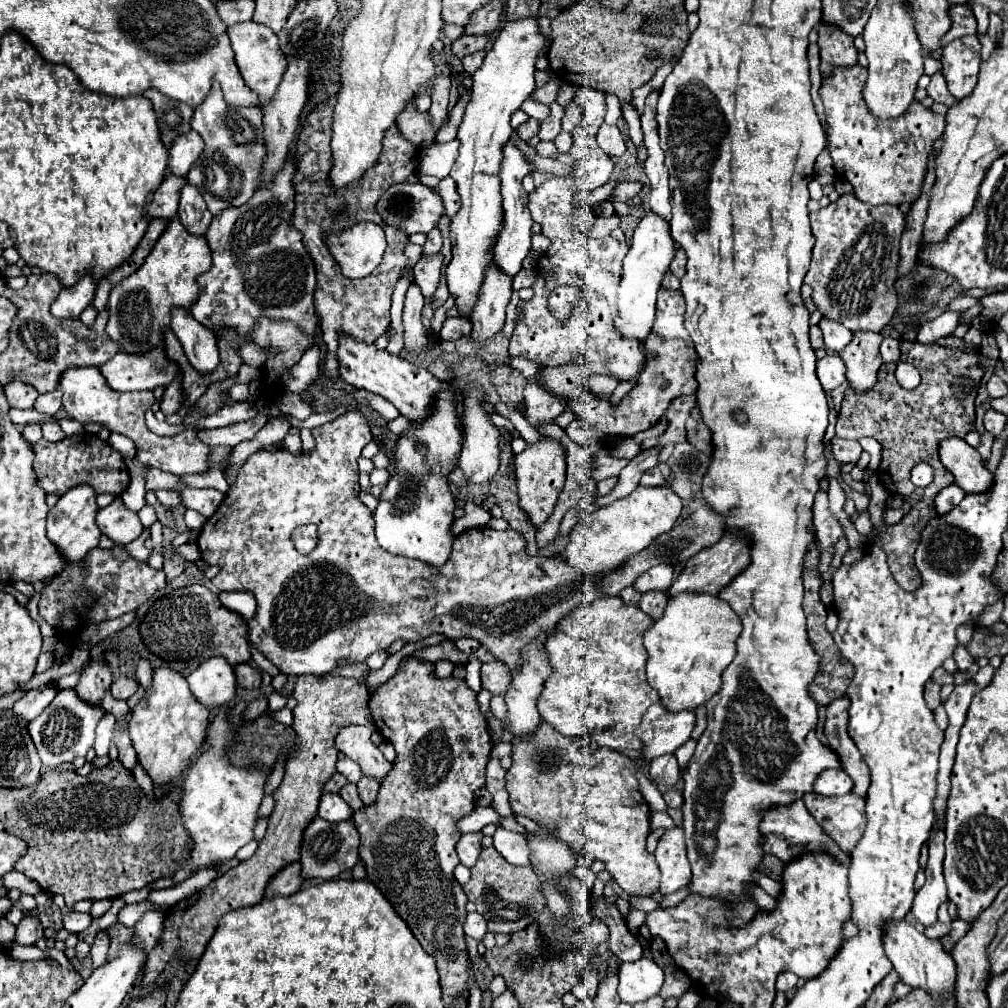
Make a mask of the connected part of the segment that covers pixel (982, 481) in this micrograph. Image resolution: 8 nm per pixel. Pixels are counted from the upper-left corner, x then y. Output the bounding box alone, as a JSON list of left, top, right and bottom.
[941,438,993,494]

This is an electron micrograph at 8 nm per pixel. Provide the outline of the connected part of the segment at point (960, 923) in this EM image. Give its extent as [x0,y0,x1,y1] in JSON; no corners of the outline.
[947,918,973,942]

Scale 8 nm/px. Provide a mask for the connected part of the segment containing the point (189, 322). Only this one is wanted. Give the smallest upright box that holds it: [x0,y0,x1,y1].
[171,308,219,374]

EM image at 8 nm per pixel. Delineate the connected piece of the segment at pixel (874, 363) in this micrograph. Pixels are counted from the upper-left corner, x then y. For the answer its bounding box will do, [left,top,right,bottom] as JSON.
[839,332,883,392]

